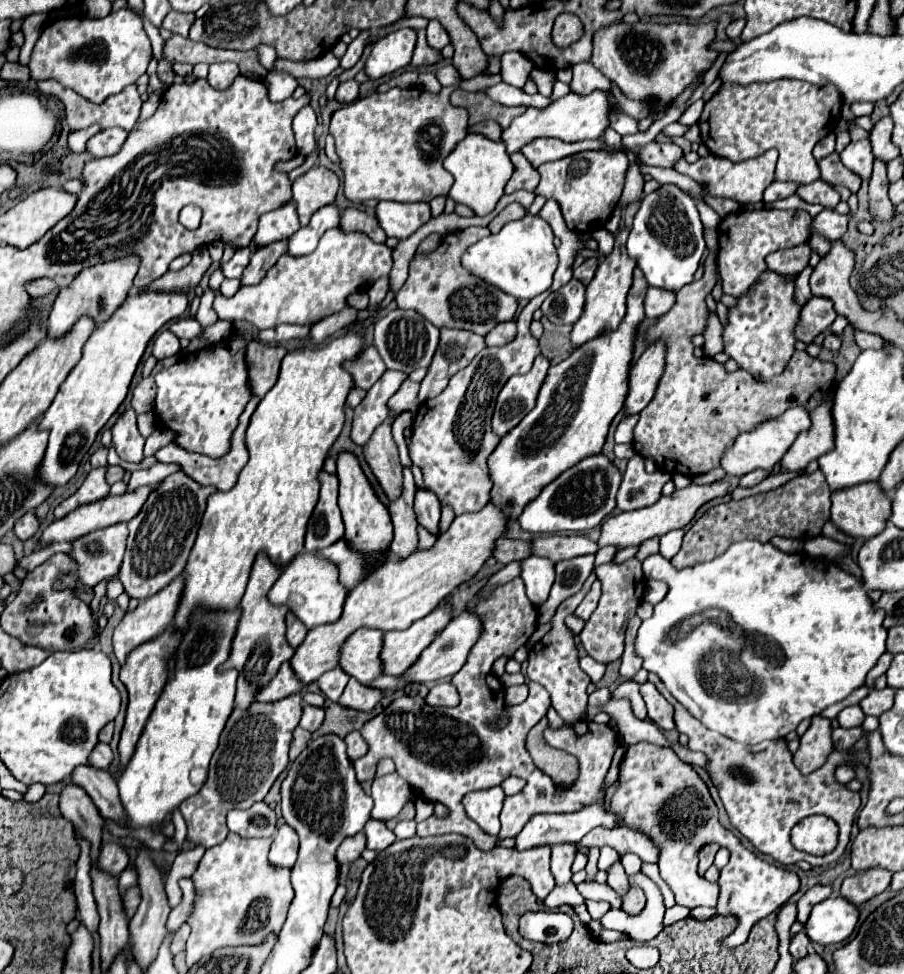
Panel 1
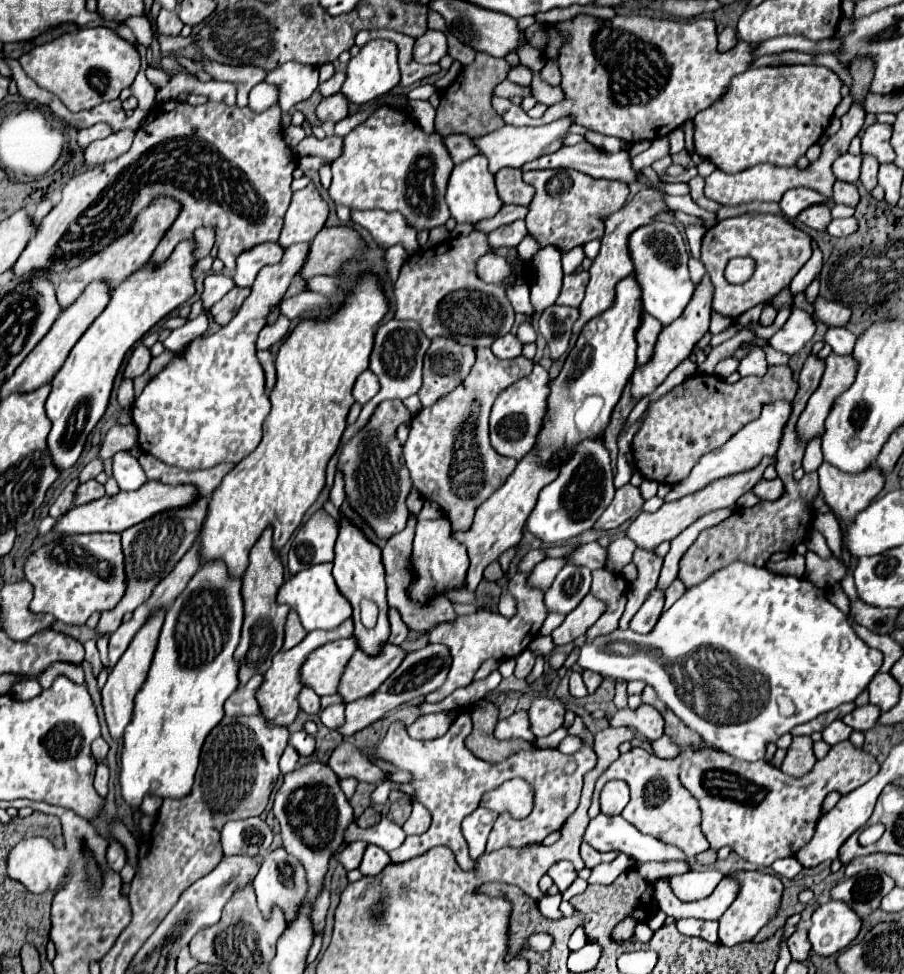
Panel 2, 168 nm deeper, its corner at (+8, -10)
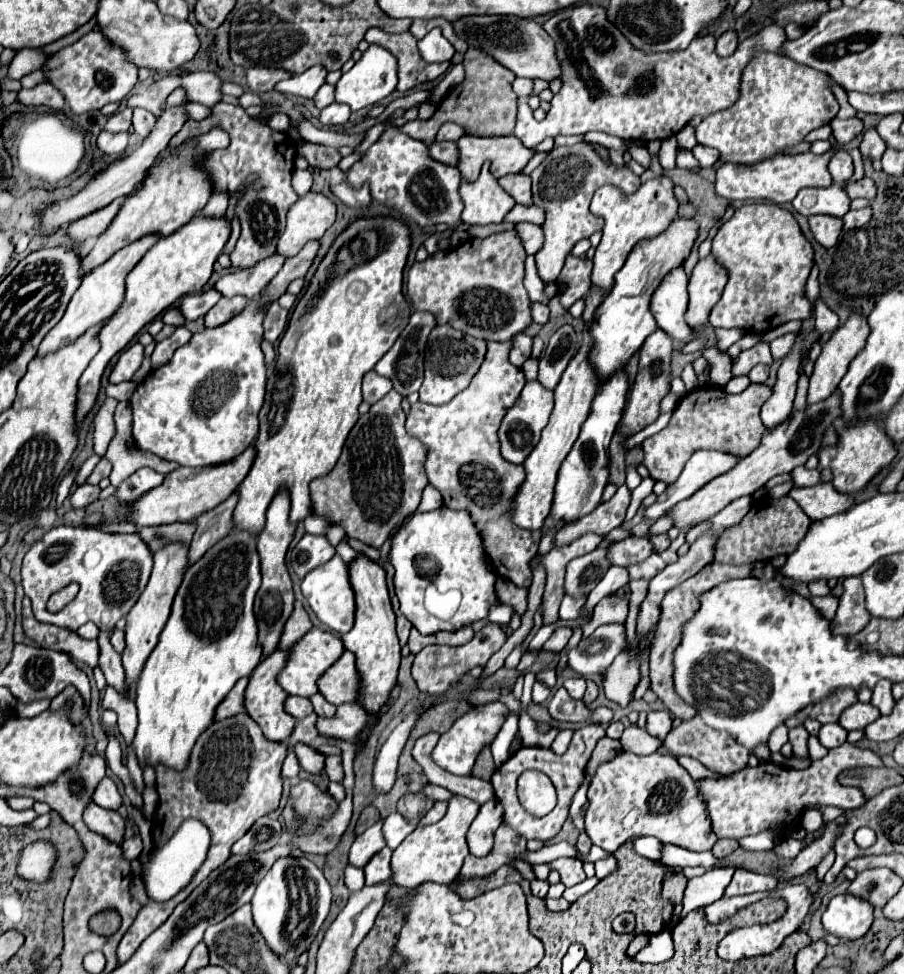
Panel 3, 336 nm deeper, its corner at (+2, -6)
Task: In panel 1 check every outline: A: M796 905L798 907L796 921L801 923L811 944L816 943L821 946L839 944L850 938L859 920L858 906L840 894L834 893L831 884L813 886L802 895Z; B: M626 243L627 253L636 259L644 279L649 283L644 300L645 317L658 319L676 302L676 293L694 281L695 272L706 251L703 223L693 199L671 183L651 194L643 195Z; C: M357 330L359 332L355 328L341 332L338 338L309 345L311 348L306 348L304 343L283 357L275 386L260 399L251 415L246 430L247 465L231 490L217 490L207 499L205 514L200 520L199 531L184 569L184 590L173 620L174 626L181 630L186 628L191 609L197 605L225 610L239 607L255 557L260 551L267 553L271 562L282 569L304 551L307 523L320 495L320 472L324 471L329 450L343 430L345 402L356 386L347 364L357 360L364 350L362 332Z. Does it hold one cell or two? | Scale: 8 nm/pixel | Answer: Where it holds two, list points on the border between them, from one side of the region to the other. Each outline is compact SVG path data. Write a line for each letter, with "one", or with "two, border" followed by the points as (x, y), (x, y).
A: two, border (833, 892), (811, 910), (804, 927)
B: two, border (649, 287), (660, 287), (675, 293)
C: one

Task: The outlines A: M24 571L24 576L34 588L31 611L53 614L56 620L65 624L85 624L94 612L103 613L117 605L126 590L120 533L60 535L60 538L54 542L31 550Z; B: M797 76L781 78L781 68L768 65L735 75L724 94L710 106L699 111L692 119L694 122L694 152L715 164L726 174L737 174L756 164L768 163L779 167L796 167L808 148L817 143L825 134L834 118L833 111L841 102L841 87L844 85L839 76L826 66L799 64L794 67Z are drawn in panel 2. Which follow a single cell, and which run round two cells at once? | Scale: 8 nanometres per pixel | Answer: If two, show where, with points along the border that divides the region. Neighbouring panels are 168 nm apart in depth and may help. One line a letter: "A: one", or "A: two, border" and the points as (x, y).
A: one
B: one

